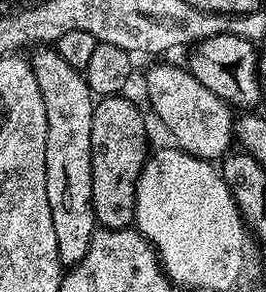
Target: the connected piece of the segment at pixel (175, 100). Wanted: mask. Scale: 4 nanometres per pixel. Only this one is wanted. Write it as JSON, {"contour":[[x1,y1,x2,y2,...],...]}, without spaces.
{"contour":[[166,61,155,62,158,64,146,71,146,95,150,98,151,109,158,114,159,121,166,126,167,133,174,138,171,140,183,151,187,151,189,155,221,157,227,154,232,147,232,132,234,129,230,104,224,102,220,97,216,97,216,93,212,93,212,89,204,89,204,85,200,85,200,81,196,81,196,77,185,66,177,67,174,63,162,62]]}

